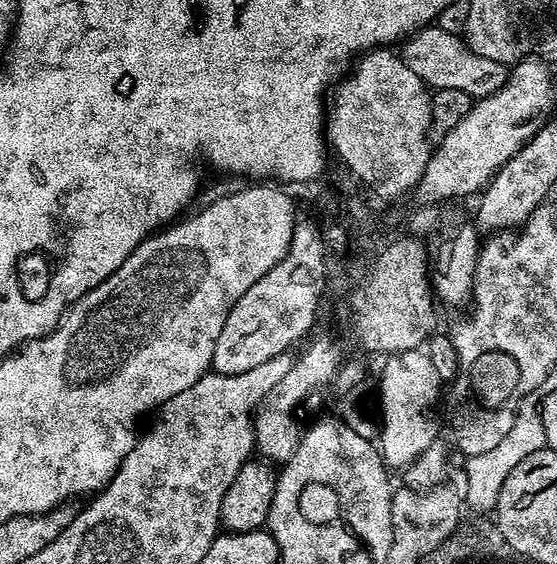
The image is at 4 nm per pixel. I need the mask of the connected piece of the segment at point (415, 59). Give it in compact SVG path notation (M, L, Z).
M428 25L415 34L408 35L402 47L404 62L428 88L458 89L469 93L476 100L491 96L507 83L509 69L506 64L473 53L471 47L456 32L443 30L437 25Z

